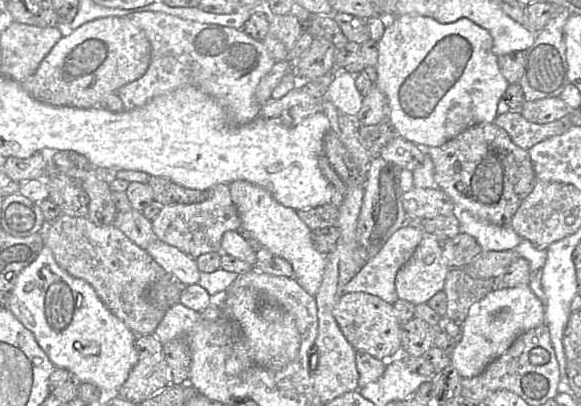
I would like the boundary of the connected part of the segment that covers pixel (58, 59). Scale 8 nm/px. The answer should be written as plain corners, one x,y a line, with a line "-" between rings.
129,16
106,17
89,21
62,38
53,46
36,71
22,84
35,100
52,106
80,109
97,107
101,100
124,85
141,78
151,61
151,44
145,32
134,25

